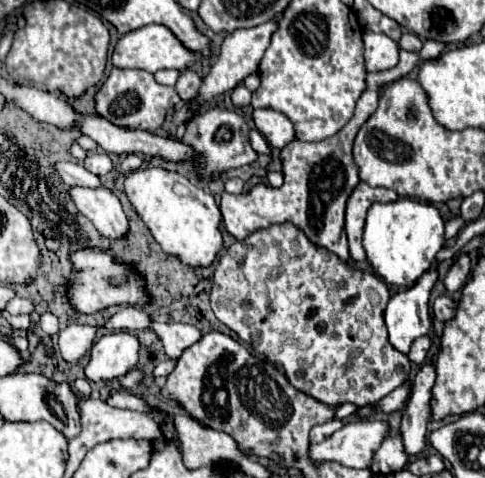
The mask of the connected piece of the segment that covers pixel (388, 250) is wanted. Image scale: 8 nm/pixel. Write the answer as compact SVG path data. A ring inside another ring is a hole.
M397 199L387 205L373 203L365 221L363 247L375 273L387 285L411 287L431 267L435 255L445 245L443 227L445 223L439 211L429 203L413 199Z

